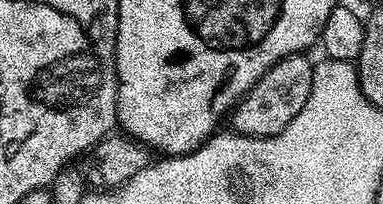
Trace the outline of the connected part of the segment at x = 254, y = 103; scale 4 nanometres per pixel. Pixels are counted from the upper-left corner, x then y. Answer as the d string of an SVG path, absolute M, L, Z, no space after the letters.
M298 54L288 56L279 61L251 90L246 94L238 104L233 107L233 111L228 113L227 124L234 132L241 136L274 136L279 134L307 106L307 98L311 94L311 60L308 55Z

